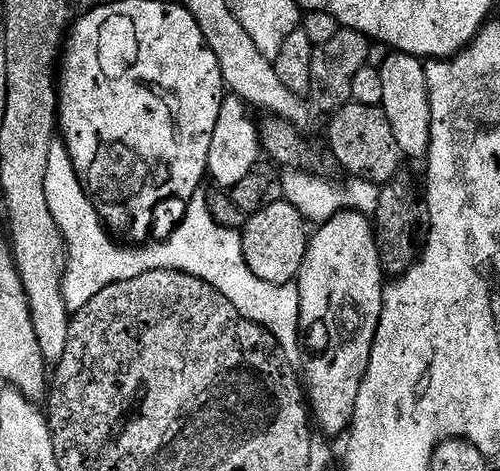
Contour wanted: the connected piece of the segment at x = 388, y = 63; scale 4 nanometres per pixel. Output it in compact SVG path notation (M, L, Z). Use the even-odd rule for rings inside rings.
M388 53L383 62L378 64L381 79L381 104L385 117L397 137L397 145L408 160L422 160L431 144L431 106L427 92L424 60L415 55Z

